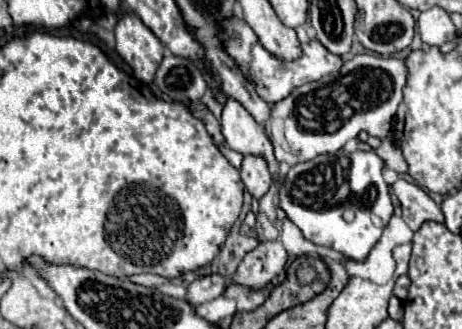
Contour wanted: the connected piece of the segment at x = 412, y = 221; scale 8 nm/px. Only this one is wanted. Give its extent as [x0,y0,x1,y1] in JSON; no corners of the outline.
[393,178,445,232]

